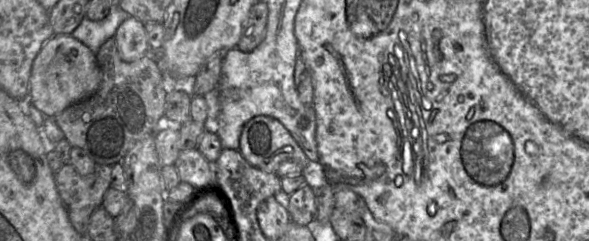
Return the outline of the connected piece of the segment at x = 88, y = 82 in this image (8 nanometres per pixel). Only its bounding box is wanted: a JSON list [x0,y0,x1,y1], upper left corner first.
[30,34,101,117]

